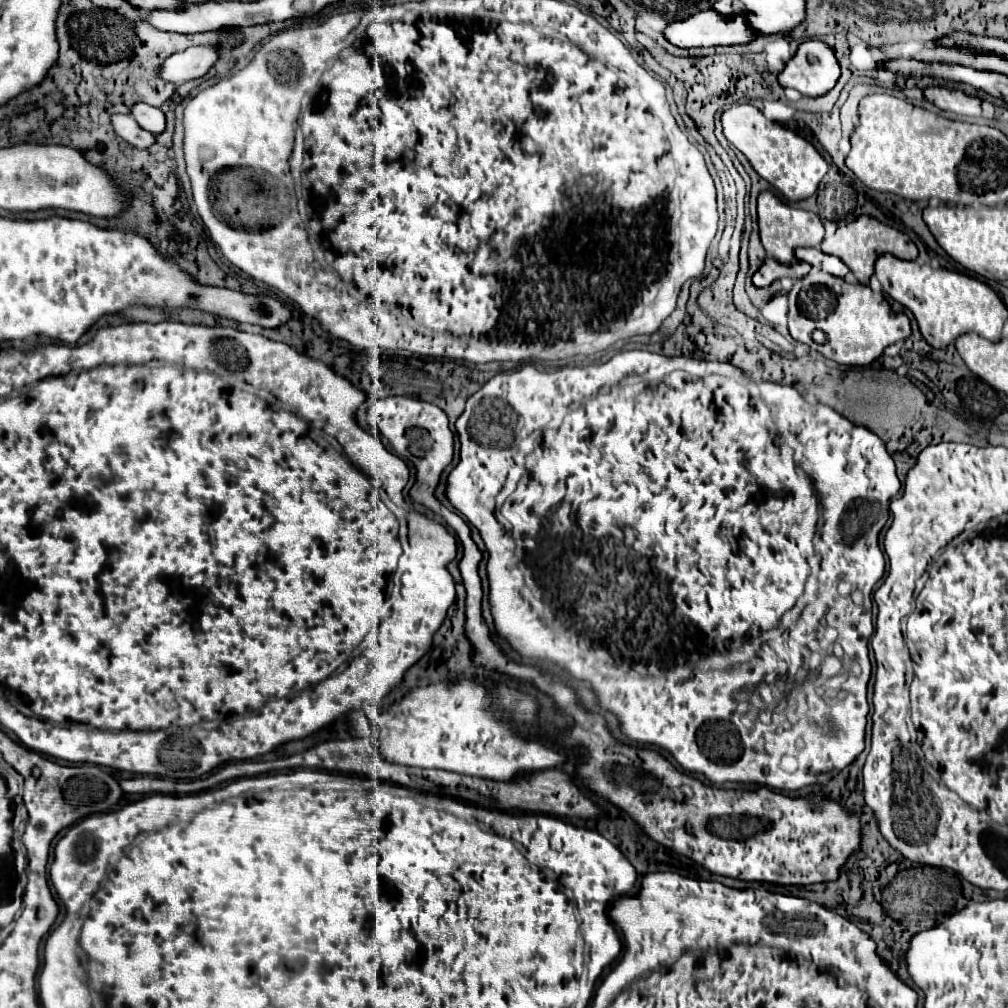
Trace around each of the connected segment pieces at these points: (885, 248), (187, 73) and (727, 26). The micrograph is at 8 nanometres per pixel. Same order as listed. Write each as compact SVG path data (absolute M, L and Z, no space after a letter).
M860 215L854 223L850 225L844 225L844 227L838 227L836 233L832 237L826 237L820 245L820 249L828 255L836 255L840 257L848 267L850 271L856 275L856 279L860 283L866 283L870 281L872 273L874 273L874 261L884 255L884 253L890 253L898 259L916 259L918 257L918 247L908 239L906 233L902 231L896 231L884 223L880 223L878 219L874 217L868 217L868 215Z
M190 47L180 53L172 53L162 61L156 71L156 77L166 83L182 85L190 79L202 77L214 63L218 61L218 53L214 47Z
M702 11L684 21L666 27L664 35L676 47L716 47L750 43L758 33L750 27L746 15L726 17L720 13Z

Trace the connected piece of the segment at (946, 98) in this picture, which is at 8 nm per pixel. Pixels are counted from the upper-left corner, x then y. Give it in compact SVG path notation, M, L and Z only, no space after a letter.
M928 87L924 89L926 101L934 103L942 111L950 111L956 115L966 115L966 117L976 117L976 97L966 95L964 91L950 89L950 87Z

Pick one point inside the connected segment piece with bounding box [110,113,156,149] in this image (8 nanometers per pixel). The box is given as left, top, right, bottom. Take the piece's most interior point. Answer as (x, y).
(124, 125)

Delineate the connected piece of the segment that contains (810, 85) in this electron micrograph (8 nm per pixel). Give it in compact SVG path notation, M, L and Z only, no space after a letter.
M816 39L804 41L796 55L778 75L782 87L792 87L808 97L828 93L840 77L840 65L834 51Z

